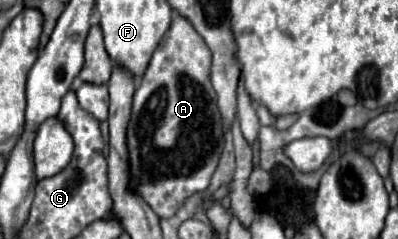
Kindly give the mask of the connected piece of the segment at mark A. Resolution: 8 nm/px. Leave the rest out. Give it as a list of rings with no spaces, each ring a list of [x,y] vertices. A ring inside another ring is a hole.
[[[179,16],[137,84],[127,126],[129,190],[137,192],[159,218],[171,218],[189,196],[207,190],[223,154],[225,126],[217,112],[209,68],[211,52],[205,40]]]

